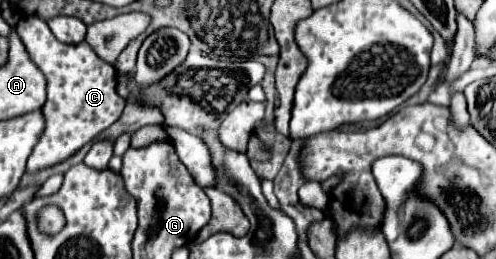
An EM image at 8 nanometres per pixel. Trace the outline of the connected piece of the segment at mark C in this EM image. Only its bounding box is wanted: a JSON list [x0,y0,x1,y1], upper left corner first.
[16,16,124,172]

